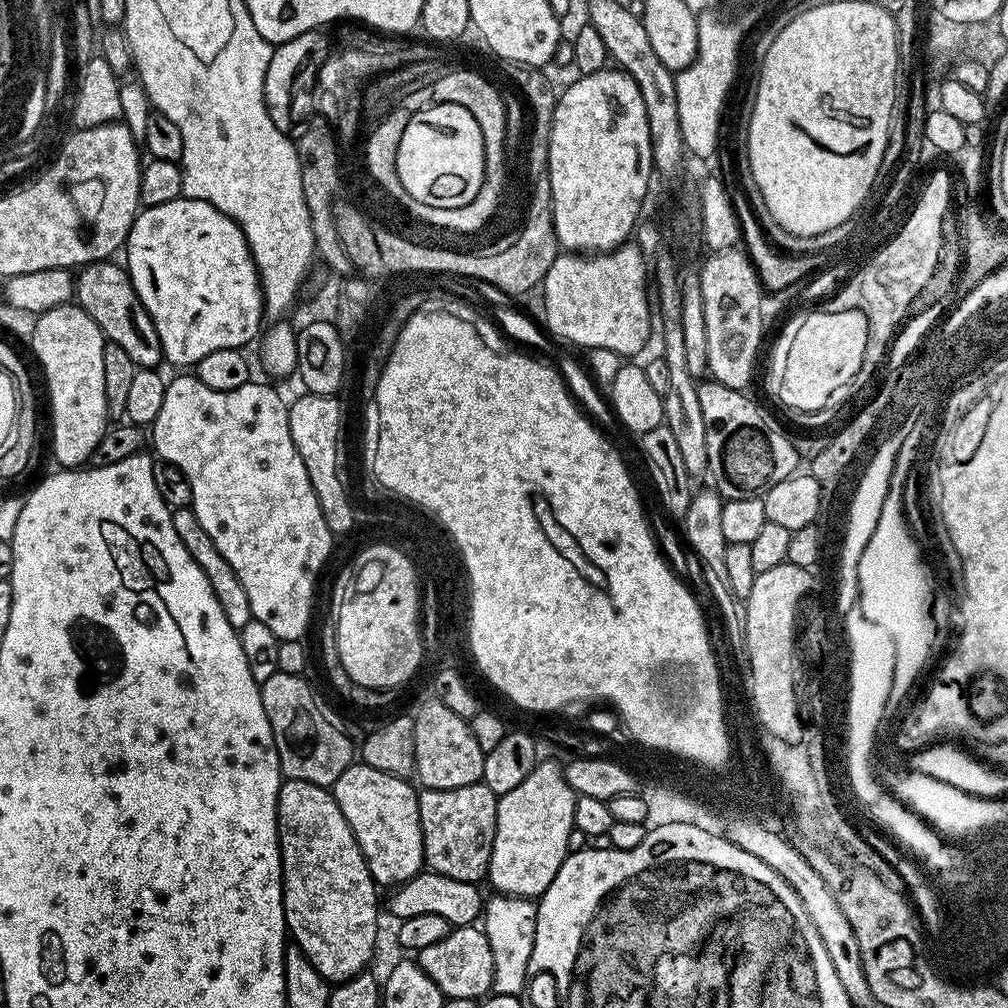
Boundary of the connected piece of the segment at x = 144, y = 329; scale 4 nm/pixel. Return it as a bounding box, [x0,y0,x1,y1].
[75,259,164,369]

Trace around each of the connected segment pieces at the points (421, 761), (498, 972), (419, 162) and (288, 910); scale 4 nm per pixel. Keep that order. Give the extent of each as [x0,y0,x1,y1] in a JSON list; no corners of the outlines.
[[414,699,484,790],[482,894,537,996],[396,103,484,208],[276,779,378,984]]

